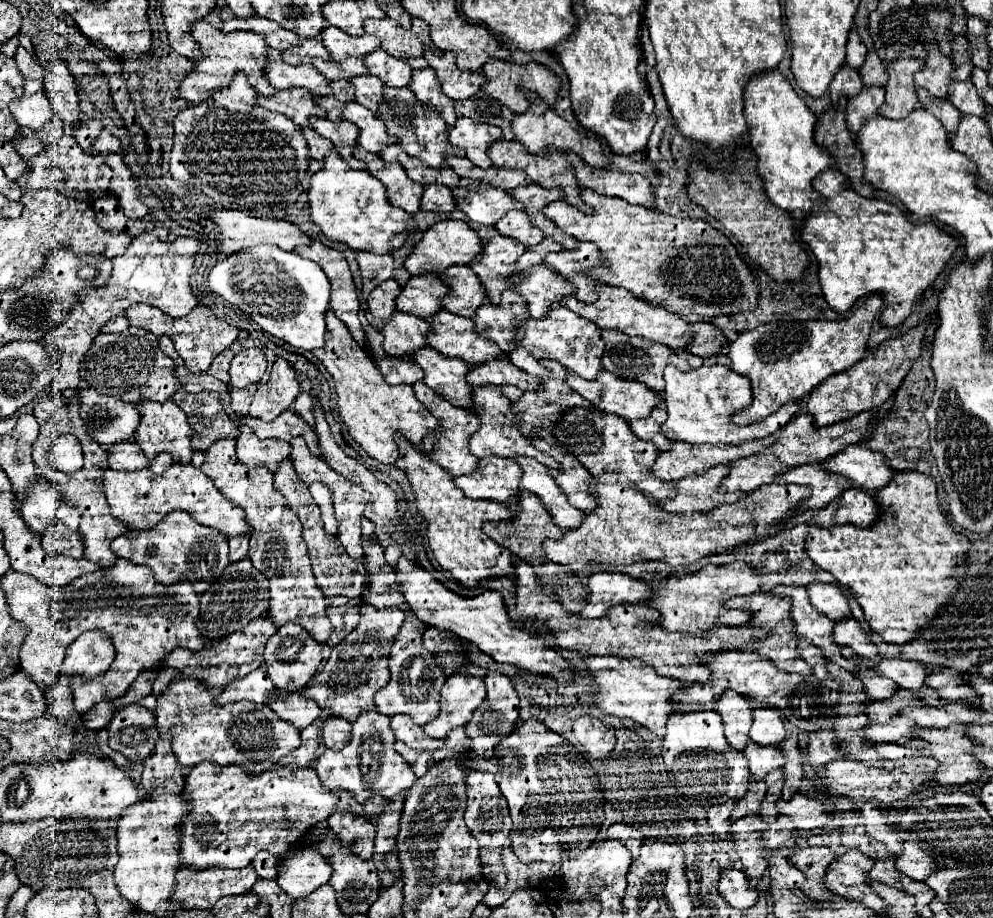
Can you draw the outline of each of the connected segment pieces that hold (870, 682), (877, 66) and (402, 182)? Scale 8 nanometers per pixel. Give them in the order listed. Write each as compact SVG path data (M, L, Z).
M878 675L876 677L862 677L862 681L864 681L864 691L874 699L886 699L894 691L898 691L898 685L886 677L878 677Z
M868 51L864 67L858 69L864 85L874 85L874 87L884 87L886 83L886 65L878 57L876 51Z
M372 153L362 155L362 159L366 161L370 175L378 177L386 185L392 205L396 205L408 213L418 213L422 209L420 201L422 201L424 187L414 183L406 175L406 171L400 163L386 163L382 157L372 155Z

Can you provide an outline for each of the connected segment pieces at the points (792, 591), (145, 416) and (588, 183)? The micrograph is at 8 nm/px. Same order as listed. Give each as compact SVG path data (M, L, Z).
M774 587L772 595L776 597L788 597L792 599L792 619L794 619L794 631L804 637L806 641L814 643L816 647L834 645L834 637L830 631L834 629L834 621L826 619L826 615L814 611L808 591L804 587Z
M142 399L142 403L138 403L138 411L142 413L142 423L138 425L134 439L148 459L154 459L158 453L178 455L180 461L184 461L184 463L188 463L192 459L192 447L190 447L192 427L186 419L186 413L172 399L168 399L166 403Z
M568 153L568 161L576 169L576 177L582 187L588 187L600 195L622 197L630 205L642 205L642 207L654 209L656 195L646 177L616 173L608 169L596 169L596 167L590 167L586 161L582 161L574 153Z

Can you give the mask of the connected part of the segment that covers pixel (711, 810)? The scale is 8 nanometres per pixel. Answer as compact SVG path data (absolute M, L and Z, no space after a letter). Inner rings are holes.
M728 800L723 804L714 804L705 807L707 813L706 822L712 828L715 836L733 834L731 822L729 821L732 810L735 807L735 800Z

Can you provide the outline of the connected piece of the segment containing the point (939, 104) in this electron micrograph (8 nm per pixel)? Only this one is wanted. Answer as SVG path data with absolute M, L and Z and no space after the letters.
M916 87L916 95L918 95L920 105L924 105L924 109L930 111L944 125L944 129L948 133L952 133L952 131L958 129L960 111L948 99L938 99L938 97L930 97L930 95L922 97L922 89L920 87Z

